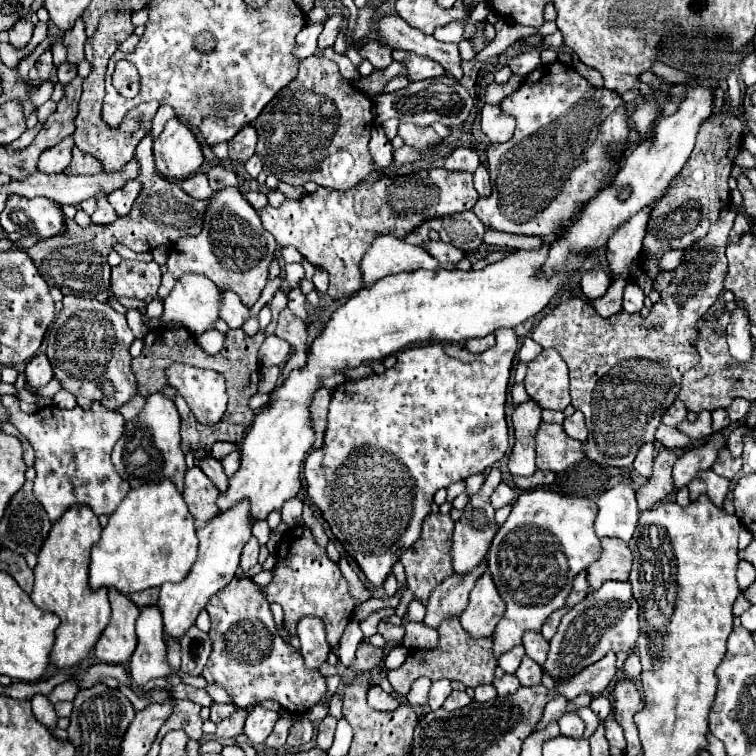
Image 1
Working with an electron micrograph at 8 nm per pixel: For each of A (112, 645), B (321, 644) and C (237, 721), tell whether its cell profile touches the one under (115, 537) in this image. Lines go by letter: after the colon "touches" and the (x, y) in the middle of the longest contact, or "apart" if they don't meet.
A: touches (118, 590)
B: apart
C: apart

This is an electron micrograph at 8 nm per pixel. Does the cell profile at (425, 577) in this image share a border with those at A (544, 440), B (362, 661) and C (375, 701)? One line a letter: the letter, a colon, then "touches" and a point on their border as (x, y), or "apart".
A: apart
B: apart
C: apart

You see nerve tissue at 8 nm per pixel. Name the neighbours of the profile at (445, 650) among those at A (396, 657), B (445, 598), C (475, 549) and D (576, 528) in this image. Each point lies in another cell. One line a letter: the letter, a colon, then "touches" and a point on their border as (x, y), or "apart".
A: touches (402, 663)
B: touches (446, 619)
C: apart
D: touches (490, 648)

